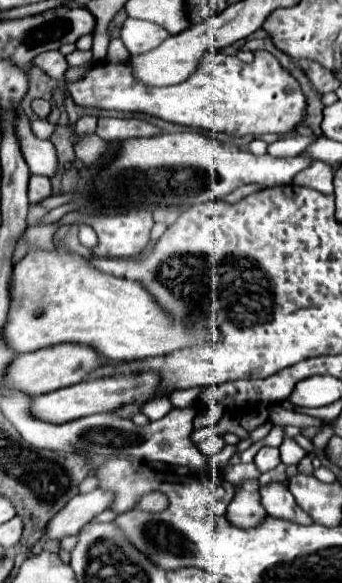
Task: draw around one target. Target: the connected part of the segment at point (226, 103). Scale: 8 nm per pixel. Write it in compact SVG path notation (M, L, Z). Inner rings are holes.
M45 51L33 59L33 65L41 67L51 79L65 83L75 105L95 107L107 111L127 111L127 113L145 113L159 117L163 121L185 125L193 129L205 129L211 133L227 133L233 137L245 135L263 135L275 133L285 135L295 129L305 115L305 97L299 89L299 83L279 65L279 61L265 53L255 51L253 63L241 63L239 59L225 57L225 53L211 53L203 59L195 75L179 85L171 87L149 87L139 83L127 63L95 63L81 79L67 81L65 71L69 69L65 55L59 51Z

